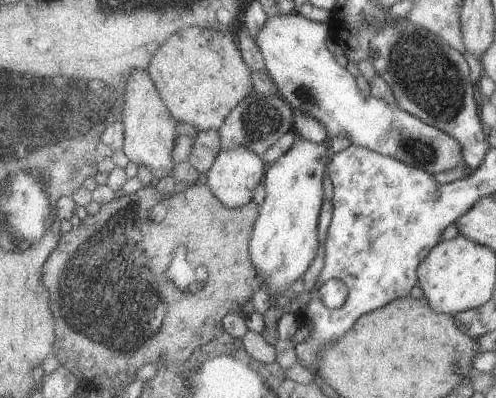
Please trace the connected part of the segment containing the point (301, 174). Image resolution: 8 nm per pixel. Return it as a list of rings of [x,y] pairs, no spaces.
[[[303,136],[295,148],[286,154],[279,162],[273,163],[268,169],[266,181],[267,197],[260,206],[260,219],[257,221],[251,244],[251,256],[260,272],[261,278],[267,282],[267,289],[274,295],[291,291],[290,287],[305,274],[316,262],[321,252],[320,226],[322,210],[325,204],[325,178],[329,174],[329,164],[333,153],[328,143],[318,143]]]

